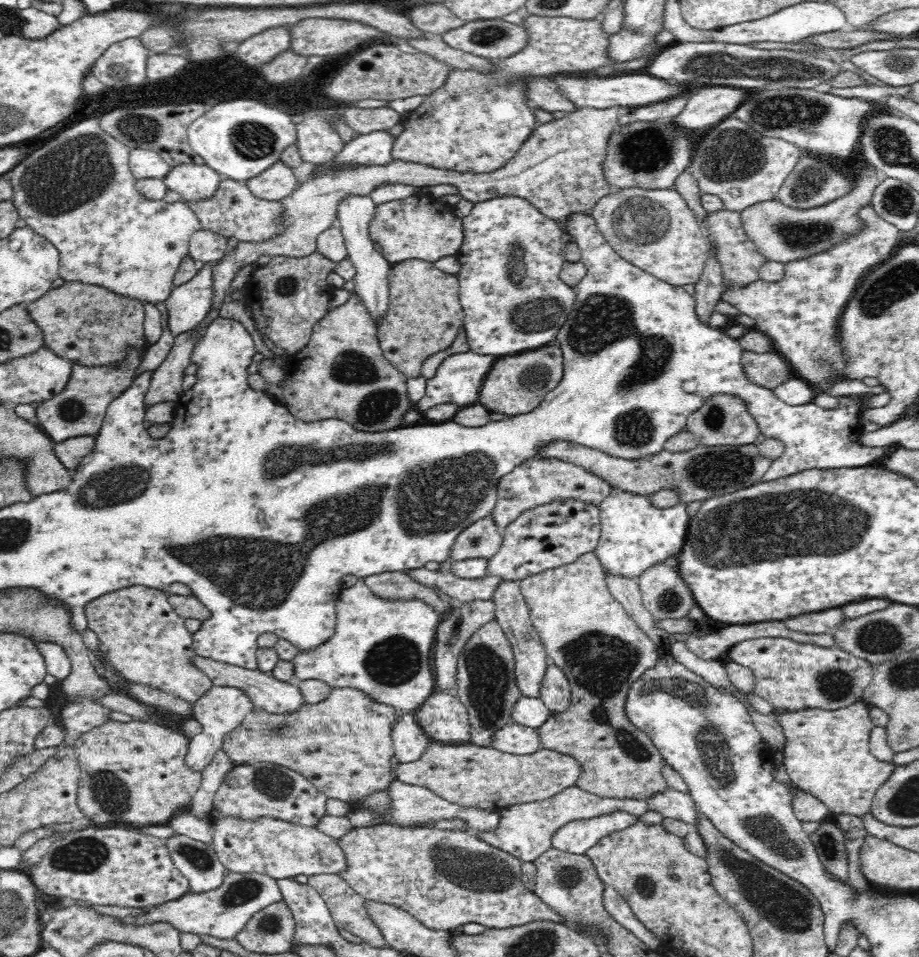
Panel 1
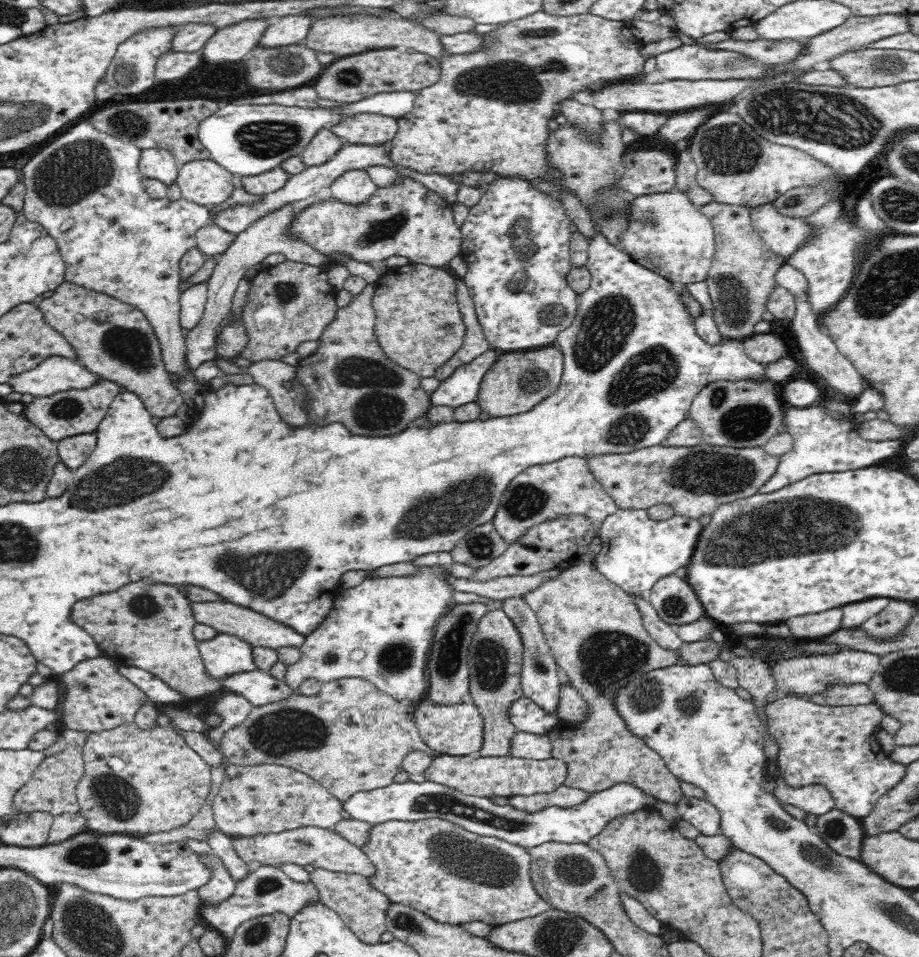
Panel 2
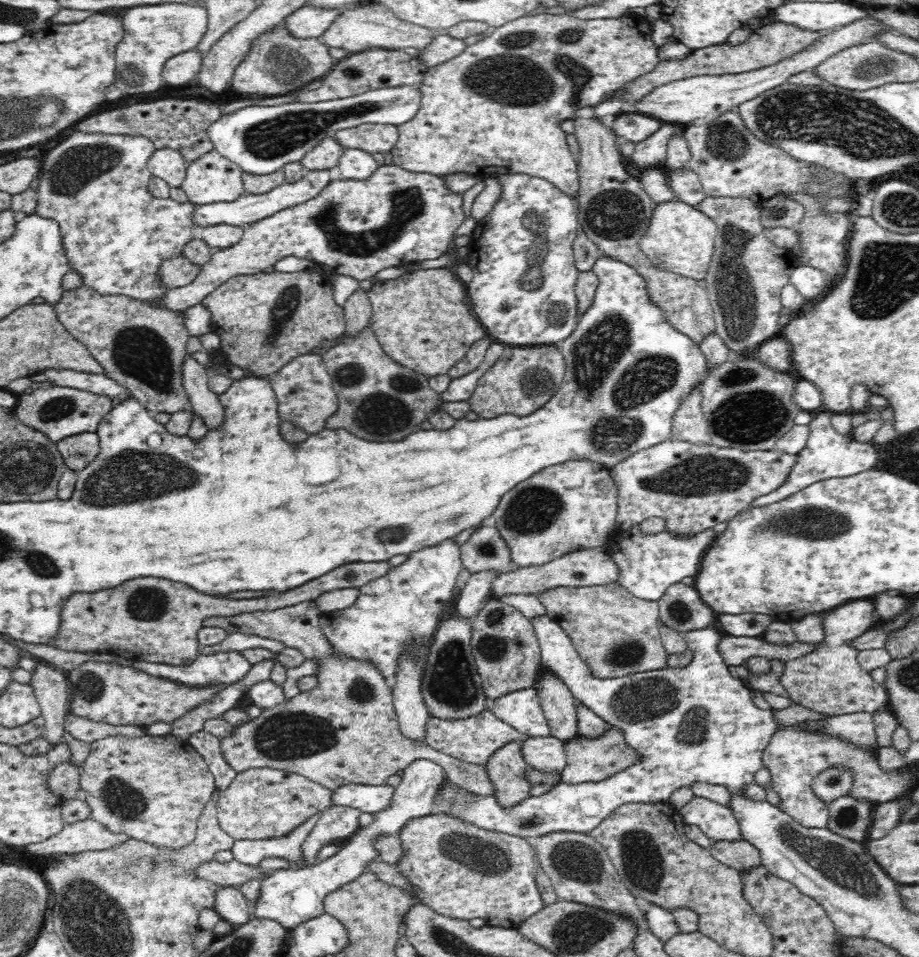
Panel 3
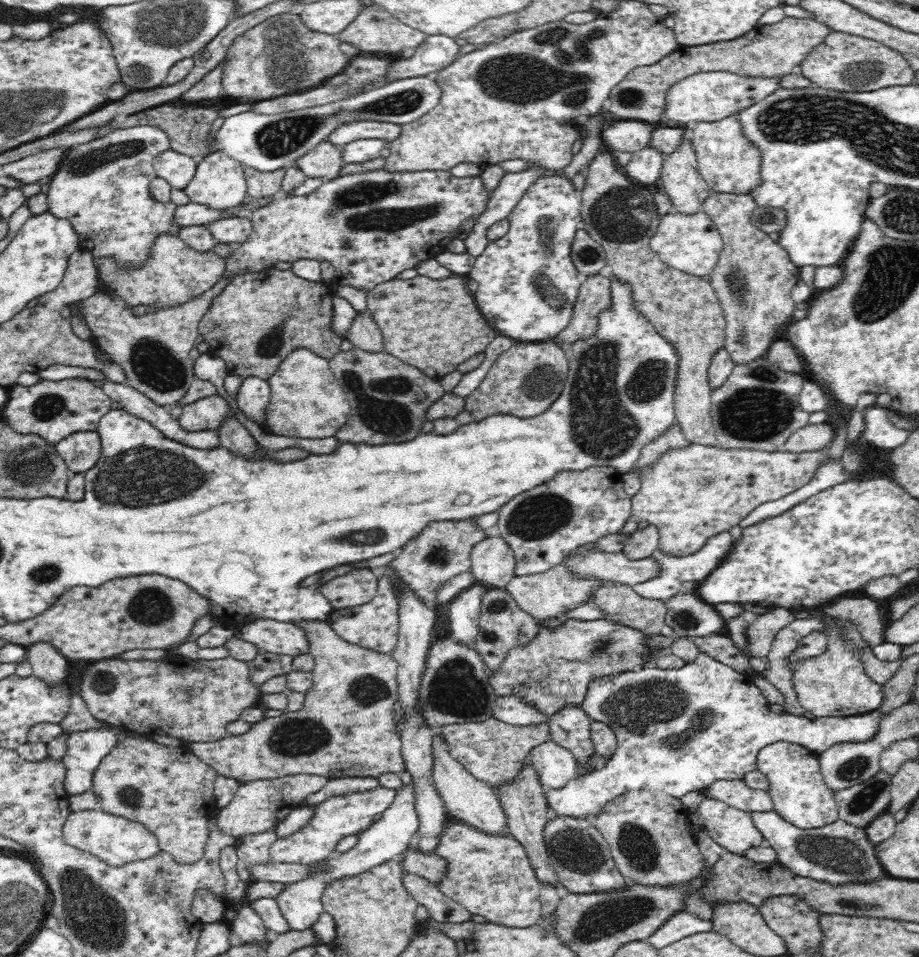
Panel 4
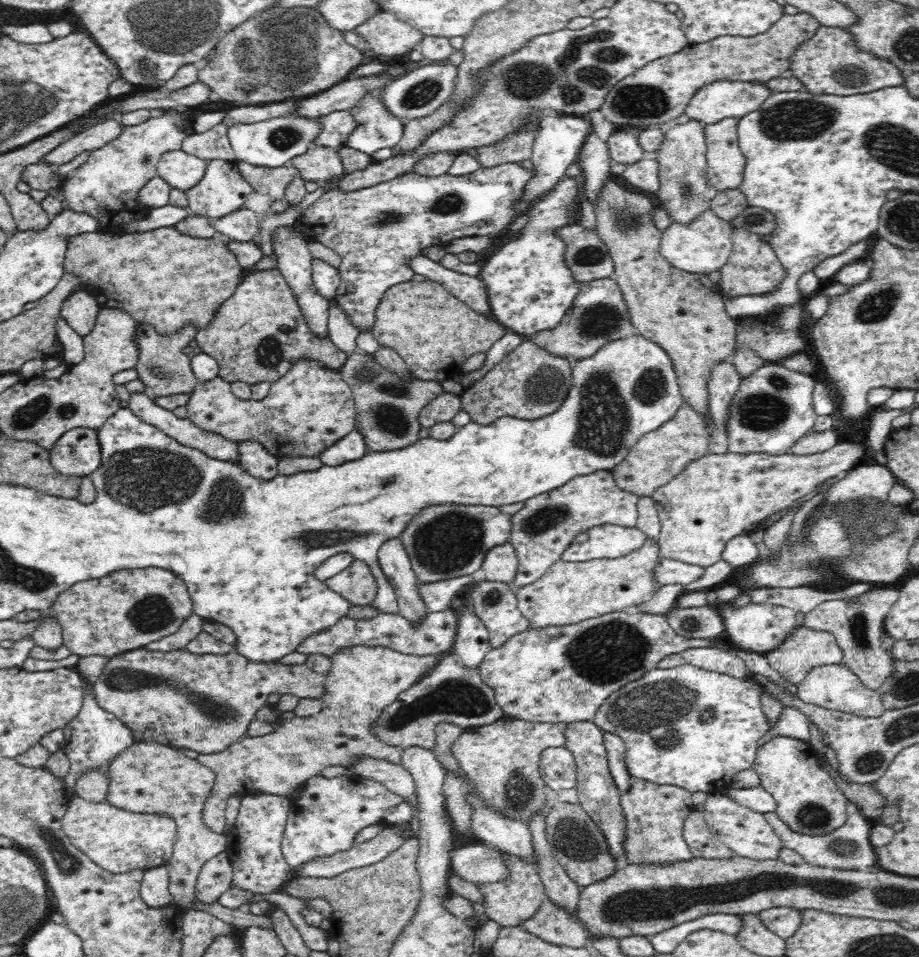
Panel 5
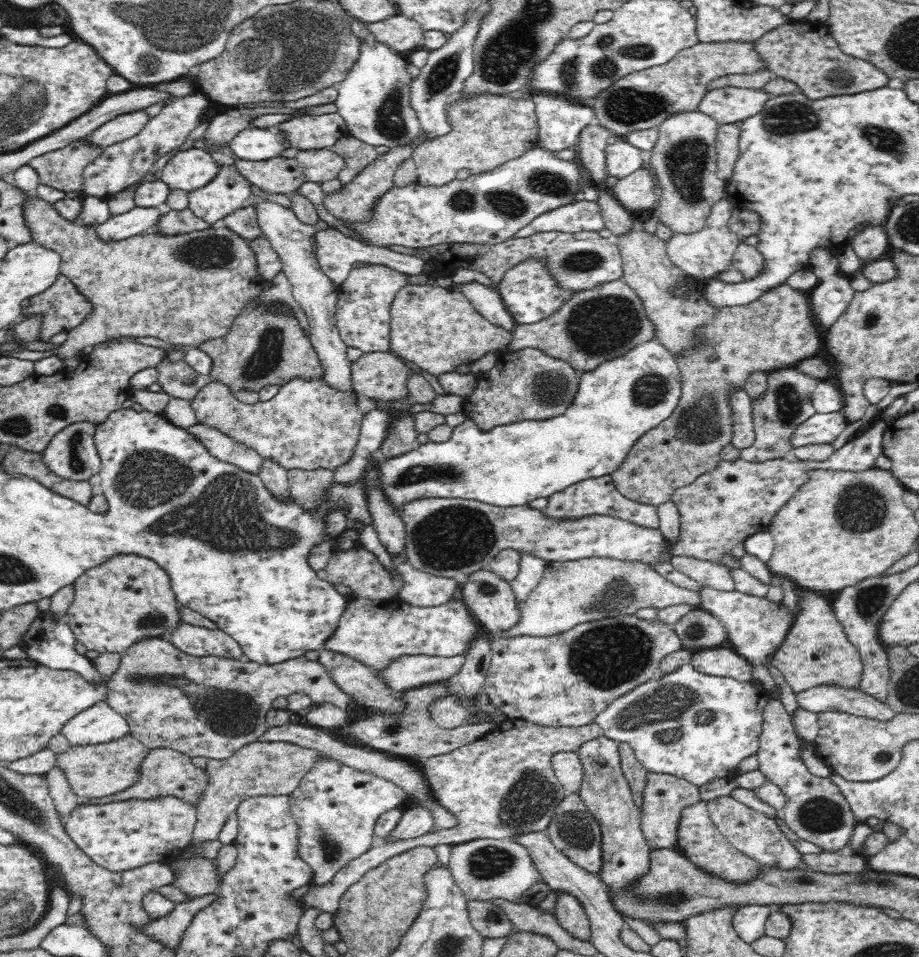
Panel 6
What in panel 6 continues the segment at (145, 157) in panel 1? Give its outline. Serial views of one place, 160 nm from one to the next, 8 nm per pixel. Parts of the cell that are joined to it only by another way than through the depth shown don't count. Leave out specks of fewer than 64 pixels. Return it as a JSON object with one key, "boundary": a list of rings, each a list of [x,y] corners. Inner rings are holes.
{"boundary":[[[194,145],[173,155],[160,178],[171,189],[190,192],[208,186],[218,174],[218,163],[210,152]]]}

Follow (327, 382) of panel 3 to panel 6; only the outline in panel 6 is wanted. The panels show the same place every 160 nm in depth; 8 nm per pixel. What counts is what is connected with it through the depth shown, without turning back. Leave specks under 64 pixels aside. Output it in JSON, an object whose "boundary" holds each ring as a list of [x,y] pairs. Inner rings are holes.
{"boundary":[[[294,378],[286,386],[280,387],[274,398],[266,402],[258,401],[256,404],[244,404],[236,399],[233,393],[220,382],[211,382],[197,394],[195,400],[191,402],[191,407],[200,422],[213,429],[221,430],[286,470],[326,469],[334,472],[339,466],[345,465],[354,456],[362,419],[373,407],[368,400],[364,400],[363,403],[354,401],[350,393],[331,388],[323,378],[320,380]]]}

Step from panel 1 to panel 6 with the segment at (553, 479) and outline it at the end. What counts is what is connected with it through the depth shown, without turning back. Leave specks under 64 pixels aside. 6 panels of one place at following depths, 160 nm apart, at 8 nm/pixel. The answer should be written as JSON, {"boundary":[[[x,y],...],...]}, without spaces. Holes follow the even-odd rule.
{"boundary":[[[611,475],[591,478],[553,494],[549,497],[548,507],[543,512],[553,518],[580,518],[592,514],[606,514],[648,528],[658,528],[660,524],[657,506],[634,502],[626,498],[616,488]],[[521,554],[519,573],[514,581],[509,583],[517,604],[528,602],[528,598],[542,580],[547,563],[547,561],[531,554]]]}

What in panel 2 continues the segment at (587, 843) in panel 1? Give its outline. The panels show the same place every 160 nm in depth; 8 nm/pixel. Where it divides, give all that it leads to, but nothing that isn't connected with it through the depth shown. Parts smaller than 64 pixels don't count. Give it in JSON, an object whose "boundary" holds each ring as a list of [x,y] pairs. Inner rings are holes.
{"boundary":[[[409,780],[402,783],[393,782],[390,786],[379,789],[356,792],[341,804],[343,810],[348,812],[352,819],[373,825],[391,820],[442,818],[482,837],[496,837],[512,844],[532,848],[544,842],[588,843],[590,838],[600,834],[604,826],[614,818],[622,814],[630,814],[640,808],[652,807],[656,801],[658,800],[655,796],[635,788],[631,782],[618,782],[606,790],[590,792],[588,798],[584,798],[584,802],[580,804],[574,806],[552,804],[529,812],[529,810],[518,810],[509,802],[494,803],[492,798],[464,794],[458,789],[437,782],[417,783]]]}

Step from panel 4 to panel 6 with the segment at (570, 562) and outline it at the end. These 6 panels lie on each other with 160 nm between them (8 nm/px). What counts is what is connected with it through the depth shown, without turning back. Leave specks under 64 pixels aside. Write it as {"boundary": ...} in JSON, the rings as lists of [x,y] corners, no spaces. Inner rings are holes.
{"boundary":[[[675,556],[674,568],[682,574],[687,574],[700,585],[716,588],[718,591],[736,591],[732,570],[722,562],[700,560],[694,557]]]}

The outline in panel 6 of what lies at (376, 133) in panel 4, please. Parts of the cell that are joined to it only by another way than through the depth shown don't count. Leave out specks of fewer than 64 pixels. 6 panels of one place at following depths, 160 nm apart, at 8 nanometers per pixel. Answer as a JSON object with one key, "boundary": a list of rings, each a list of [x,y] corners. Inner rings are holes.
{"boundary":[[[338,113],[296,116],[275,129],[285,136],[287,150],[291,152],[329,149],[340,138],[349,137],[345,121]]]}

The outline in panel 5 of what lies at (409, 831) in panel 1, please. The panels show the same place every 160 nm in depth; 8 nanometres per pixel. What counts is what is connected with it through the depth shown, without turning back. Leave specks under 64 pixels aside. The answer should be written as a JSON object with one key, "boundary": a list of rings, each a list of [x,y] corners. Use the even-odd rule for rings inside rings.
{"boundary":[[[508,855],[508,867],[511,877],[506,881],[494,884],[486,883],[478,886],[485,894],[485,914],[503,927],[518,926],[523,920],[528,920],[547,899],[544,883],[535,866],[514,855]]]}

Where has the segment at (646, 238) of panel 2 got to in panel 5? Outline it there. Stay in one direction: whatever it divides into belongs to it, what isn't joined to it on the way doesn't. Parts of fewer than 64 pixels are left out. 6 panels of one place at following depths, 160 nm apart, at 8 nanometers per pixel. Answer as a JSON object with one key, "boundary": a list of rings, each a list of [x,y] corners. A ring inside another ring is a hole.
{"boundary":[[[710,208],[693,223],[672,223],[662,234],[661,255],[674,267],[697,274],[710,274],[719,270],[728,261],[733,250],[733,229],[730,222],[721,220]]]}

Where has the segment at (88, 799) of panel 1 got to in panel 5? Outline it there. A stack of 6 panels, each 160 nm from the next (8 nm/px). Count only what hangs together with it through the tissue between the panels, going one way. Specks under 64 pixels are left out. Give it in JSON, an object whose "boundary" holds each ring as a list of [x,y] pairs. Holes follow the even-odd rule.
{"boundary":[[[144,740],[136,741],[132,746],[125,748],[107,766],[109,767],[110,786],[104,802],[130,812],[154,814],[167,812],[169,816],[173,816],[177,824],[177,838],[173,846],[172,856],[165,864],[169,891],[181,909],[190,909],[190,902],[192,902],[192,898],[195,898],[195,886],[201,868],[208,860],[215,858],[220,852],[224,852],[227,846],[227,837],[222,833],[218,834],[208,829],[202,818],[204,802],[206,802],[206,798],[208,798],[208,794],[210,794],[215,783],[214,771],[196,759],[184,755],[180,749],[159,742],[147,743]]]}

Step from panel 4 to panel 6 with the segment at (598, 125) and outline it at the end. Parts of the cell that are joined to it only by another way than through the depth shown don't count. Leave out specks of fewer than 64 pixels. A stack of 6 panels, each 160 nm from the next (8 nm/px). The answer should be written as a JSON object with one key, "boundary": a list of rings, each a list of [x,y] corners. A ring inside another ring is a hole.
{"boundary":[[[532,259],[513,266],[496,289],[517,324],[532,324],[544,320],[573,296],[572,291],[556,286],[556,281],[552,279],[546,267],[542,267],[540,261],[532,261]]]}

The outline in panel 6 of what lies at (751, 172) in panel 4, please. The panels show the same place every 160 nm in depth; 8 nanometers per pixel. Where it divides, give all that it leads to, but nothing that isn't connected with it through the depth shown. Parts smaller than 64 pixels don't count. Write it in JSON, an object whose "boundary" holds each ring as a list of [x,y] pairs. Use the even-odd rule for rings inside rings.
{"boundary":[[[739,124],[720,125],[716,138],[717,174],[727,182],[732,179],[739,151]]]}

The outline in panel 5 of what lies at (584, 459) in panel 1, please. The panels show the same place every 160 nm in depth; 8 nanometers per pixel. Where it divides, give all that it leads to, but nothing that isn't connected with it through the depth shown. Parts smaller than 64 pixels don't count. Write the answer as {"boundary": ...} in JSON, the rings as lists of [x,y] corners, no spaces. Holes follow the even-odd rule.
{"boundary":[[[860,440],[838,443],[830,450],[811,455],[791,452],[776,456],[764,453],[738,454],[730,451],[725,454],[708,453],[688,464],[683,473],[676,475],[668,484],[651,494],[651,498],[658,505],[657,512],[661,522],[660,554],[669,559],[706,568],[716,564],[723,559],[725,546],[731,538],[752,534],[756,529],[762,528],[768,518],[786,512],[792,502],[804,498],[821,483],[860,466],[866,458],[867,449],[868,442]]]}

